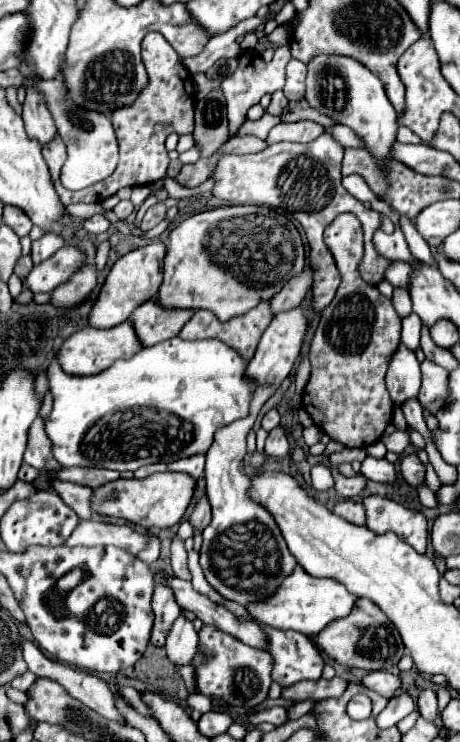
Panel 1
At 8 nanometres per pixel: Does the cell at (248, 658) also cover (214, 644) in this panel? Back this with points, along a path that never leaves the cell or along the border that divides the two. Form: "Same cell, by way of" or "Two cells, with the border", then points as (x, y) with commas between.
Same cell, by way of (231, 656)

